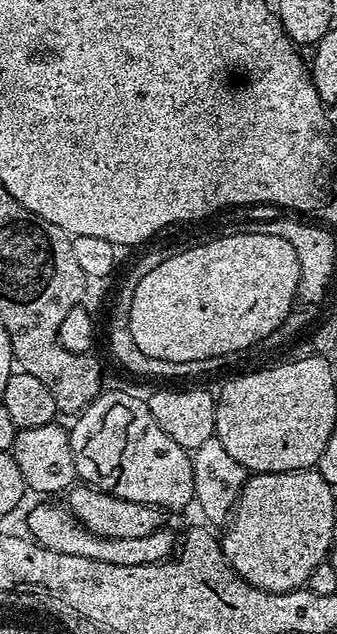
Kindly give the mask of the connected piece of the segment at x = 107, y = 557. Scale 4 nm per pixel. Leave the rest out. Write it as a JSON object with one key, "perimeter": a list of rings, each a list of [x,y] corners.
{"perimeter":[[[42,504],[32,509],[26,520],[30,530],[29,535],[48,550],[72,556],[83,556],[86,559],[102,560],[103,563],[119,564],[122,567],[138,567],[139,564],[162,562],[175,549],[176,538],[175,536],[173,538],[167,528],[158,529],[149,536],[100,537],[77,521],[67,507],[60,506]]]}

